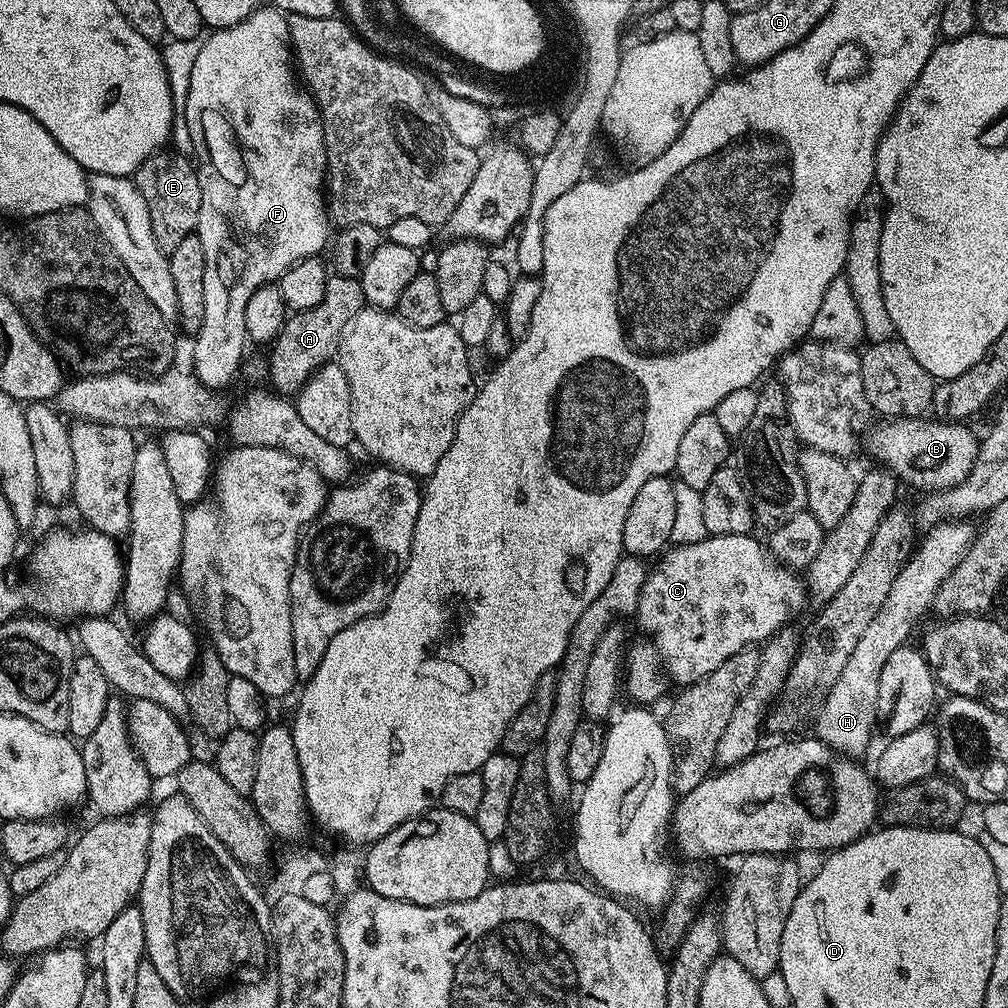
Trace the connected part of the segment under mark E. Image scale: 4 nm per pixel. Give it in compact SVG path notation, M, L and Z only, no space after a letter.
M175 150L154 153L134 173L136 188L146 198L146 210L150 210L150 226L154 230L154 242L170 254L182 238L193 235L202 210L202 190L197 165L189 157Z

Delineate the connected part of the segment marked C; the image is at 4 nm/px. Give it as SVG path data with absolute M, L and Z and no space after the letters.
M711 534L702 542L694 542L693 544L678 544L669 547L667 551L659 557L660 565L649 571L648 580L644 584L644 589L640 595L640 601L636 607L635 619L640 620L640 624L645 628L647 635L653 644L660 650L660 655L666 661L666 671L673 681L676 680L680 686L695 684L706 674L710 674L714 670L718 670L718 666L722 666L722 662L726 662L726 658L734 658L734 654L738 654L743 648L751 648L753 646L763 645L772 639L781 628L789 623L791 616L796 616L804 608L804 588L806 592L806 584L803 579L800 580L795 571L787 563L781 562L767 547L764 548L760 544L756 544L755 535L749 534L726 534L725 536L713 536Z

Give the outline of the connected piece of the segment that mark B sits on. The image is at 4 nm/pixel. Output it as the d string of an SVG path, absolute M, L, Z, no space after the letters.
M918 416L884 418L879 421L880 428L871 429L870 437L872 436L872 456L876 459L873 461L879 462L893 475L899 477L903 483L905 480L906 483L913 484L916 488L925 488L925 493L935 494L966 482L970 470L974 470L976 459L980 457L981 441L978 436L976 440L975 434L968 429L967 423L945 422L939 418L928 419Z

